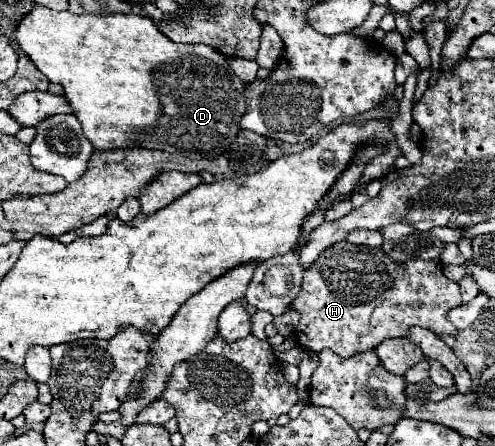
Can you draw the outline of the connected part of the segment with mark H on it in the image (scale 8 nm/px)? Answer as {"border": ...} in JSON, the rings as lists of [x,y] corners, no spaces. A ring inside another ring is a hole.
{"border":[[[339,242],[321,252],[321,256],[311,264],[311,268],[303,274],[301,292],[293,300],[293,308],[301,314],[297,324],[297,332],[303,336],[295,336],[297,344],[311,352],[331,350],[341,358],[351,358],[357,352],[375,350],[387,338],[403,338],[409,336],[413,326],[427,328],[437,336],[457,336],[457,328],[447,320],[447,312],[461,306],[459,284],[445,278],[441,262],[429,260],[411,260],[397,264],[393,262],[381,248],[357,246],[351,242]]]}

